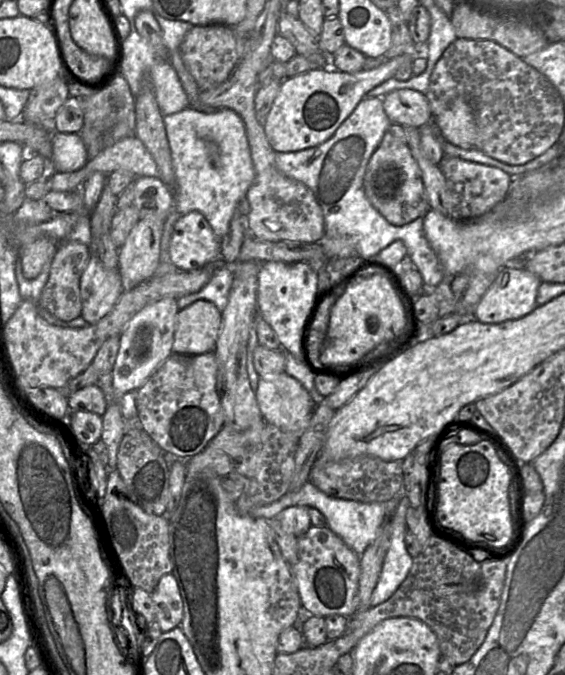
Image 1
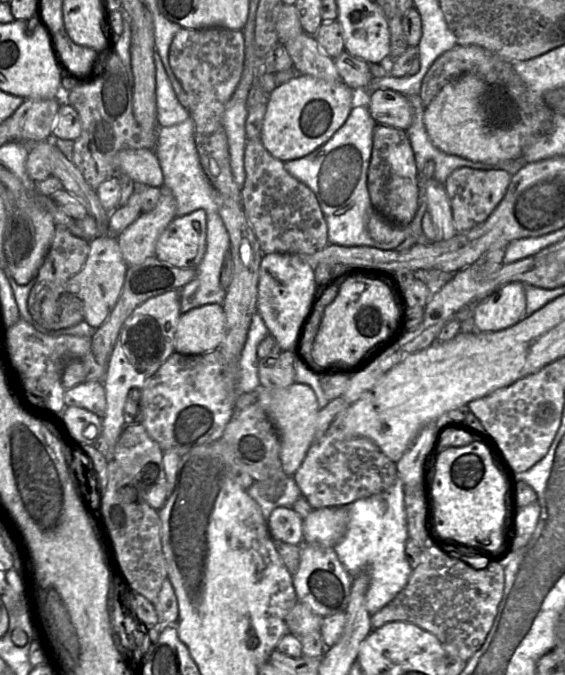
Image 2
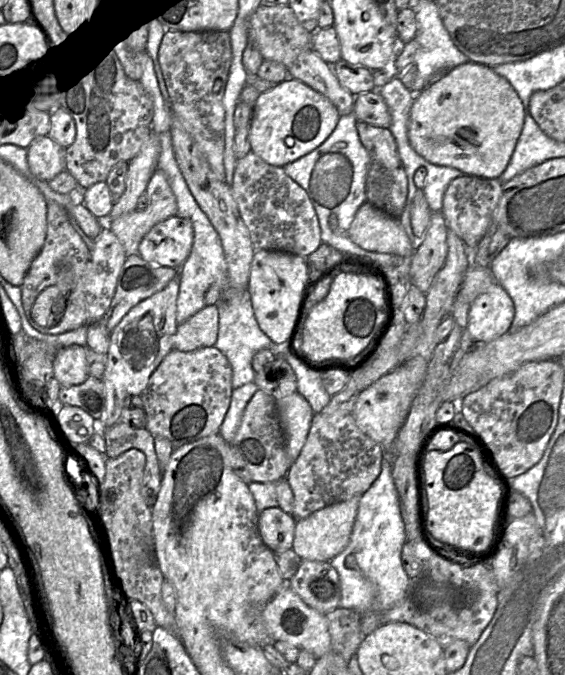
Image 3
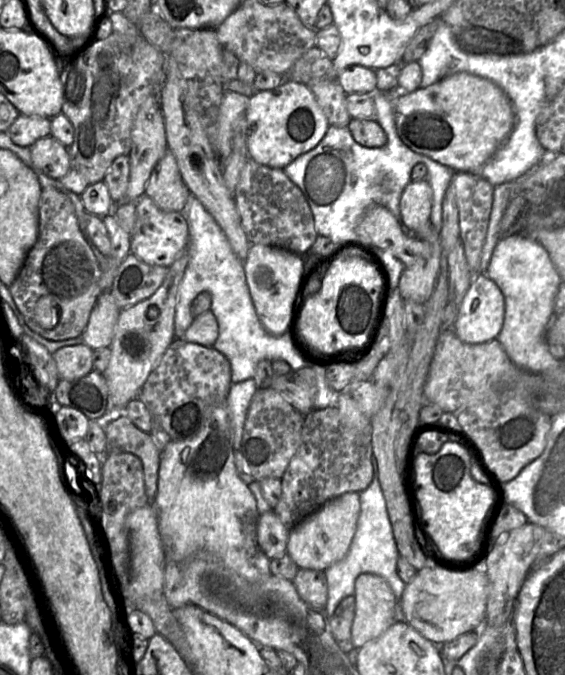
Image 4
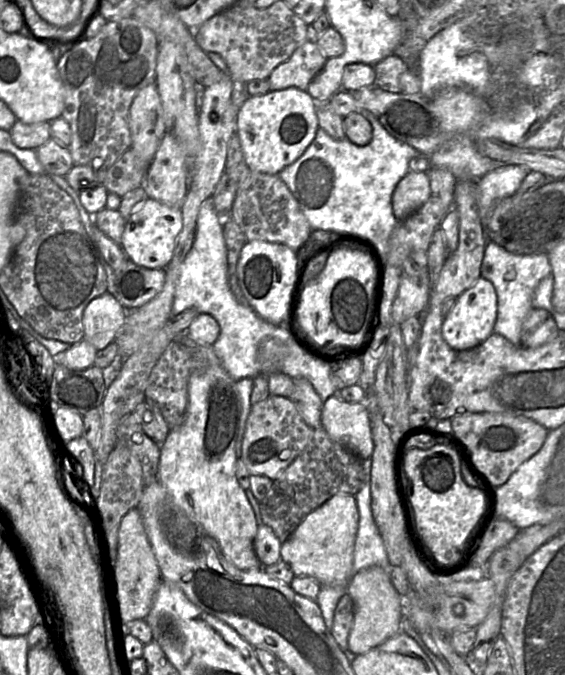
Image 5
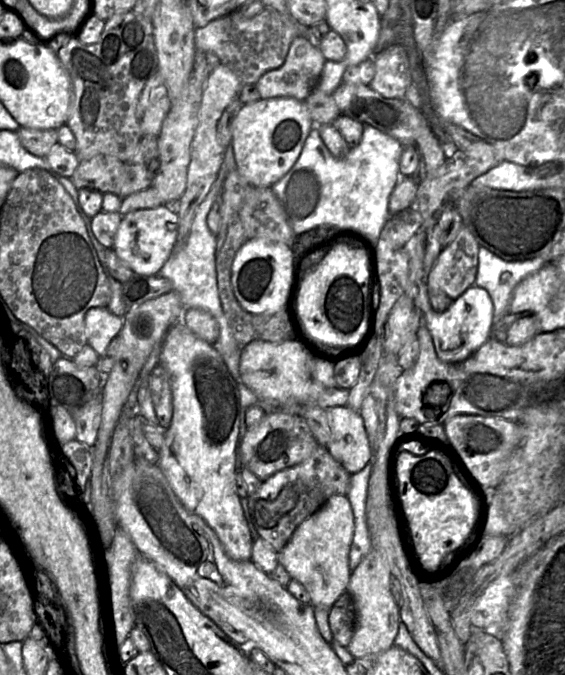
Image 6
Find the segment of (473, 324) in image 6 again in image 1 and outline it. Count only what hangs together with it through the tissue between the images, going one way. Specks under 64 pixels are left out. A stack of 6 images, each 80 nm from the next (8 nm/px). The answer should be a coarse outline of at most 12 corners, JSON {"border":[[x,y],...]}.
{"border":[[501,268],[475,319],[497,324],[537,307],[541,283],[525,268]]}

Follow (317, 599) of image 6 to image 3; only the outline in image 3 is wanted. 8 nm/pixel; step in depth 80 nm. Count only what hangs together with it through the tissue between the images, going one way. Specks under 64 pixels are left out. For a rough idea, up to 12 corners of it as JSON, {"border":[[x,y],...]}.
{"border":[[361,496],[297,521],[302,560],[331,561],[348,545]]}

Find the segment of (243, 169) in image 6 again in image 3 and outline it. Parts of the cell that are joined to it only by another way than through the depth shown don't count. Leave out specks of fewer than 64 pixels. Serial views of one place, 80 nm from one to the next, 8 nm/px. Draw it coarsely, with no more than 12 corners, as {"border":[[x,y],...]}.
{"border":[[289,76],[257,98],[250,151],[285,167],[340,117]]}

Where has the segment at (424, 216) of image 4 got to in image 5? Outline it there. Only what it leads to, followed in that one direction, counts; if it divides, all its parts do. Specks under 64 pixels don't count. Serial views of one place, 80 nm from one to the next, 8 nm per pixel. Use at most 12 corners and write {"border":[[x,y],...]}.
{"border":[[426,172],[397,184],[393,213],[403,221],[432,194]]}

